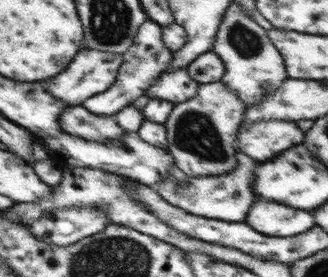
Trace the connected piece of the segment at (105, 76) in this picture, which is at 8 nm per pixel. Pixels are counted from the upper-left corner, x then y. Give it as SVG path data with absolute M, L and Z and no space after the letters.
M84 49L74 57L74 61L60 75L50 79L48 93L52 93L52 97L56 97L56 99L66 101L68 105L80 105L88 97L106 91L114 83L122 62L123 54L100 53L94 49Z

